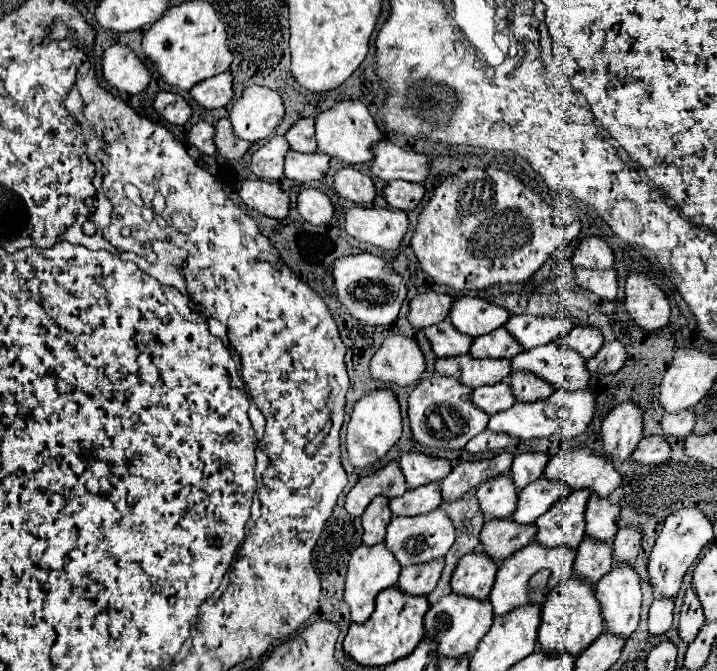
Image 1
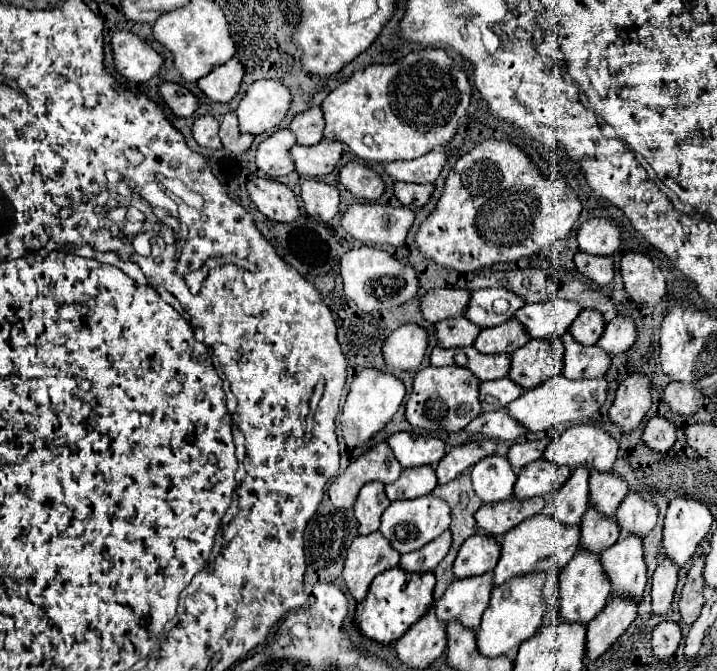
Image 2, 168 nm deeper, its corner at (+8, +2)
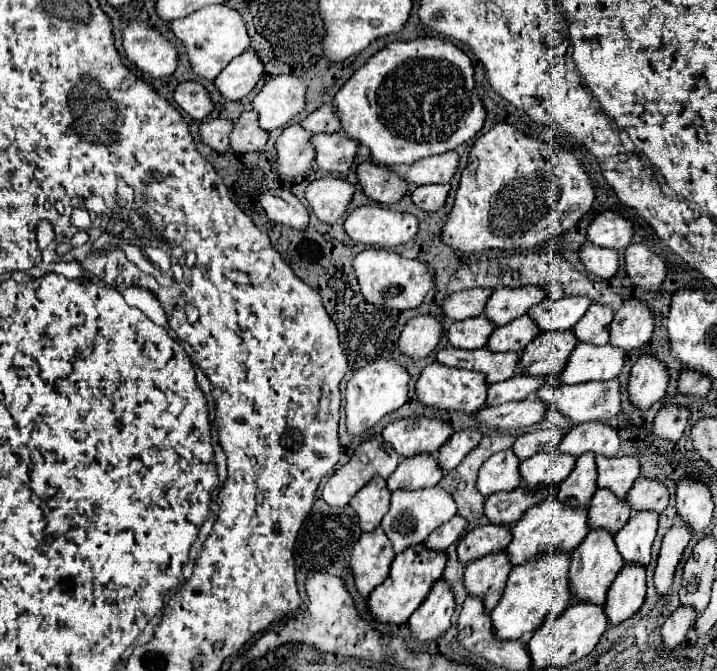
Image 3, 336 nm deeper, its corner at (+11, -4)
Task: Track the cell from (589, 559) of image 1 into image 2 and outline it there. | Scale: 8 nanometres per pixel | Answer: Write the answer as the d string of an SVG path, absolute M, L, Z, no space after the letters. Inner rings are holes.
M589 508L581 520L581 542L579 548L601 554L609 546L613 546L619 538L619 526L613 518L603 518L597 510Z

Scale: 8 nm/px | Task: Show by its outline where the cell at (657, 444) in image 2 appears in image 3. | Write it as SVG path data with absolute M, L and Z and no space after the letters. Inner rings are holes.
M666 404L654 418L654 432L664 440L678 440L688 424L690 410L680 404Z

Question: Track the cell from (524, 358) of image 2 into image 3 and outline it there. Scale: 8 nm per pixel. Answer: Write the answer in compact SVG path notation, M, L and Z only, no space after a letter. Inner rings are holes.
M540 332L522 352L520 368L530 376L552 376L564 370L572 348L576 348L576 336L568 332Z

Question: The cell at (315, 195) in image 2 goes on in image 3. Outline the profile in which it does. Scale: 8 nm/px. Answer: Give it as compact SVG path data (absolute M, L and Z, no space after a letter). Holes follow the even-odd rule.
M322 176L308 184L306 200L320 222L334 224L348 208L354 196L354 184L336 176Z

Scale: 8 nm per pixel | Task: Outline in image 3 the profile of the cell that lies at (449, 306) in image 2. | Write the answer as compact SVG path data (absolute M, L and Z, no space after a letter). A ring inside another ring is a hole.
M470 288L448 296L442 304L442 312L448 320L466 320L466 314L480 316L484 314L484 304L494 290L490 288Z

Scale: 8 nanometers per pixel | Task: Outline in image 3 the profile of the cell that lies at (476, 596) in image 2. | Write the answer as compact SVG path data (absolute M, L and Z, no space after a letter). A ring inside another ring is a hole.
M500 550L494 554L488 554L480 560L474 560L472 564L466 564L464 582L468 594L478 594L484 598L484 606L490 612L506 586L508 574L512 570L512 564L508 564L508 552Z

